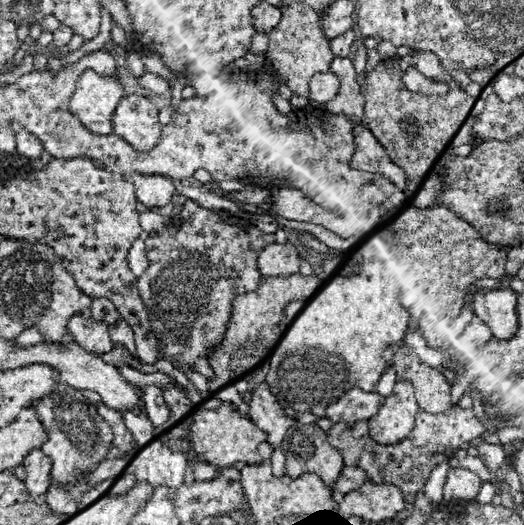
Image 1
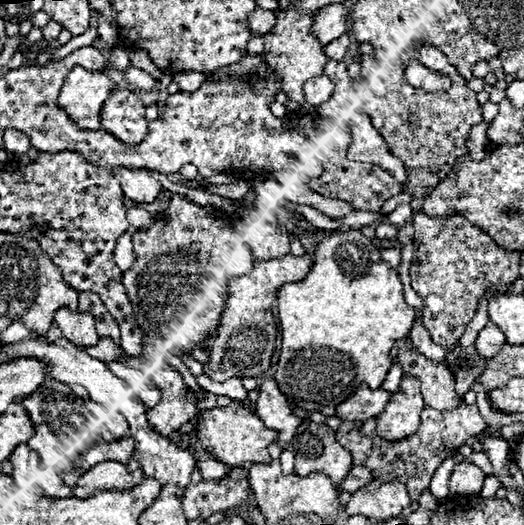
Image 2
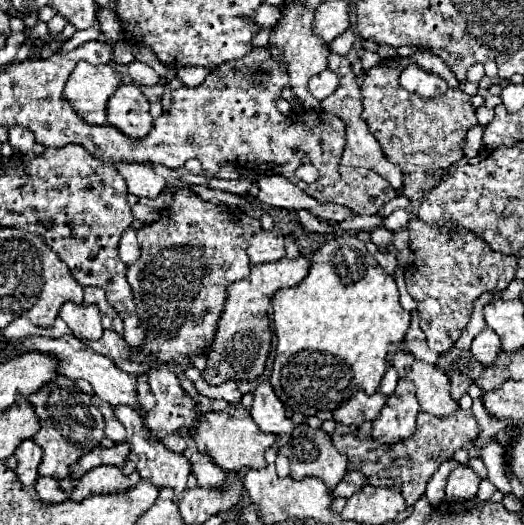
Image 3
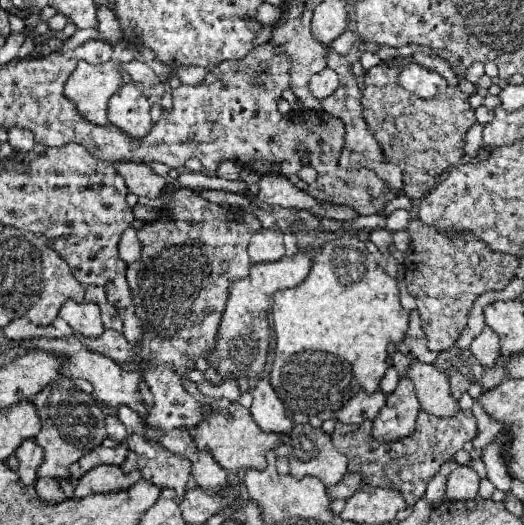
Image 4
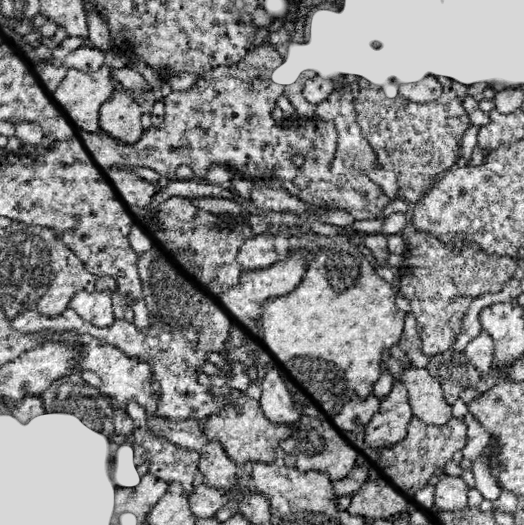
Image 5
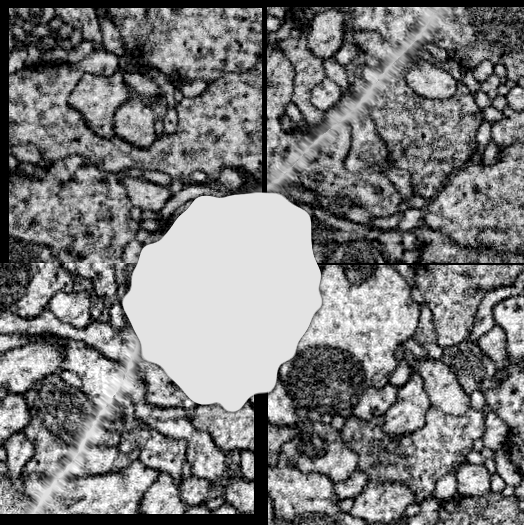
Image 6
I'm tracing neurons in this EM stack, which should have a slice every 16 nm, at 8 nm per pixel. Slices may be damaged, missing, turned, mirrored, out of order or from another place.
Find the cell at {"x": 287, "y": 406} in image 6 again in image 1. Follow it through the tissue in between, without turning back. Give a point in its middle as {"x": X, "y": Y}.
{"x": 266, "y": 411}

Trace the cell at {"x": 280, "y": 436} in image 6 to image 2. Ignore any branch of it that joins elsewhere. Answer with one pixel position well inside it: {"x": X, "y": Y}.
{"x": 231, "y": 435}

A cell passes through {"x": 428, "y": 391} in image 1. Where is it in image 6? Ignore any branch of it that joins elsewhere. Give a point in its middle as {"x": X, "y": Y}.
{"x": 443, "y": 388}

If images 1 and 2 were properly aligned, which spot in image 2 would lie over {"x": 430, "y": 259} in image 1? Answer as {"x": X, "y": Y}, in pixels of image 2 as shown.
{"x": 445, "y": 265}

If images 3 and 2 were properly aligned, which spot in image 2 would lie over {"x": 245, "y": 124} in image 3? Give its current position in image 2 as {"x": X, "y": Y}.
{"x": 241, "y": 129}

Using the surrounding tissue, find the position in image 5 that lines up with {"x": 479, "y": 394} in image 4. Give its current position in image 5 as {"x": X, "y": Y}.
{"x": 472, "y": 400}

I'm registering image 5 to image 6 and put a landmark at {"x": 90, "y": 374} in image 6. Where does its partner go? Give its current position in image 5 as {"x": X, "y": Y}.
{"x": 111, "y": 373}

